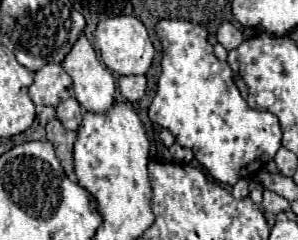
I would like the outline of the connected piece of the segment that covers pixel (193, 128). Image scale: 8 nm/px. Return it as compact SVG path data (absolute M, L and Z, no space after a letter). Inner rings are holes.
M163 19L155 25L155 33L163 45L163 63L149 119L169 129L181 147L191 149L215 181L235 185L241 177L257 175L281 147L279 119L269 111L247 107L233 83L231 67L213 55L201 25Z

